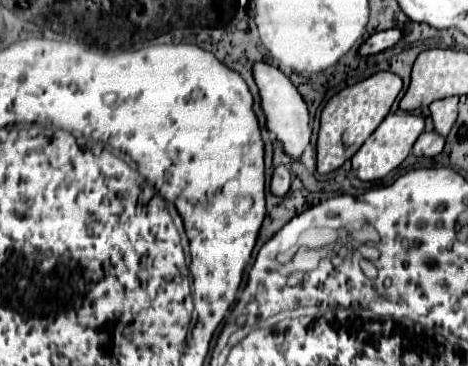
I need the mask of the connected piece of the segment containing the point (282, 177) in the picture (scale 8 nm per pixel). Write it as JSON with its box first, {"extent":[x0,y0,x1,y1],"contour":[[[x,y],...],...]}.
{"extent":[270,166,292,196],"contour":[[[276,166],[272,172],[272,182],[270,182],[270,190],[274,196],[284,196],[290,190],[290,182],[292,182],[292,174],[286,166]]]}

